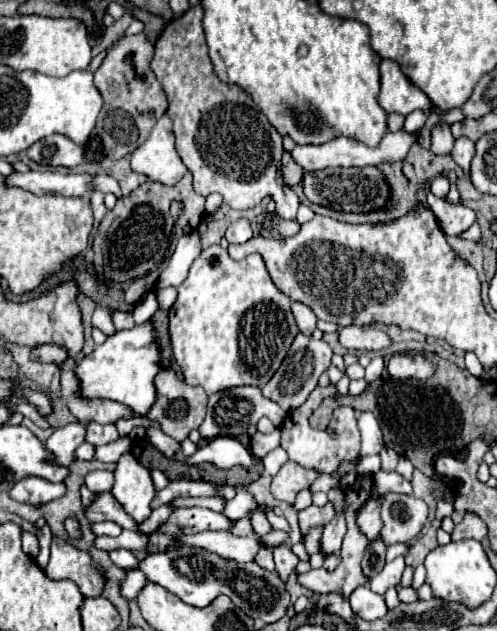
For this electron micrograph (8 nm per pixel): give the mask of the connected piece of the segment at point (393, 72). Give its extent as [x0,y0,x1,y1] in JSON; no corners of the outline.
[379,60,433,114]

